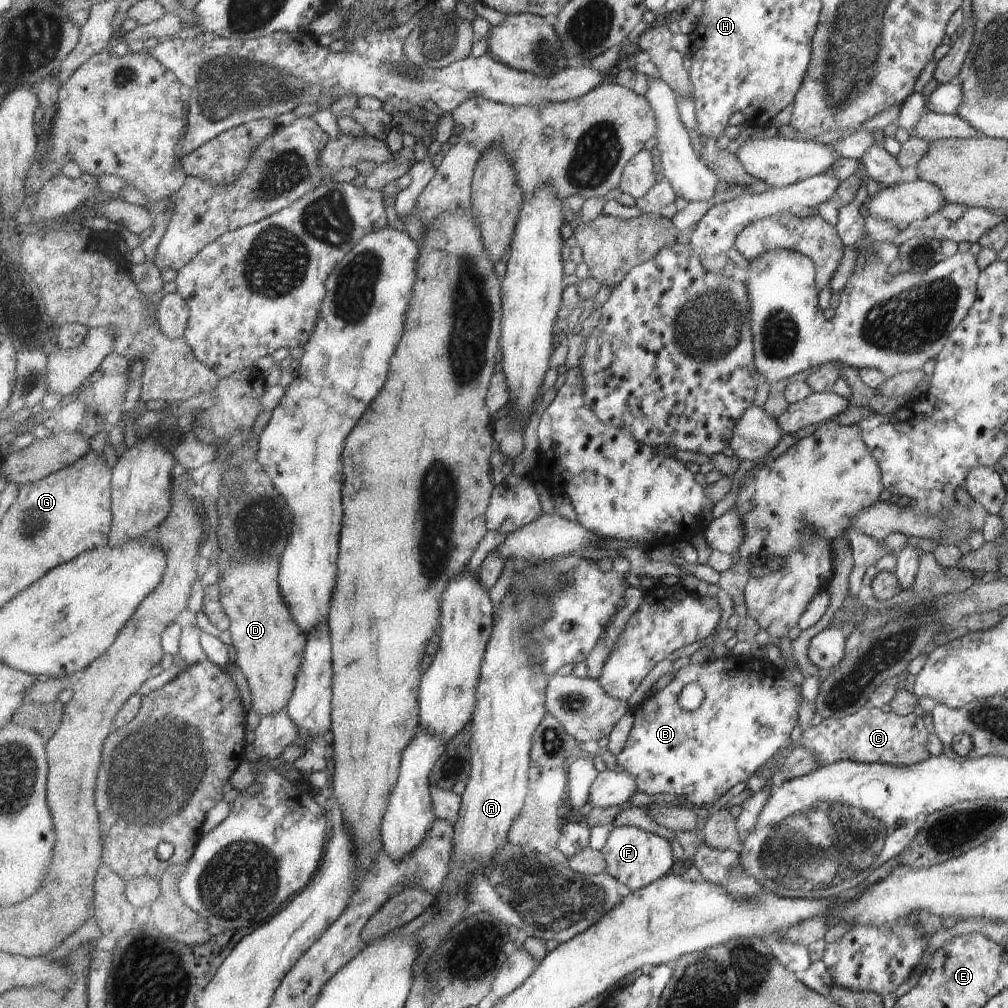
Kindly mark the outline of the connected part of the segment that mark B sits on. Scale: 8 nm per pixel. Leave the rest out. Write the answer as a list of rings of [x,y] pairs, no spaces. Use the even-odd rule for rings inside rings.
[[[735,657],[726,659],[715,659],[713,658],[710,662],[705,664],[688,664],[676,674],[676,678],[661,692],[651,694],[640,706],[632,709],[633,714],[636,717],[635,725],[629,734],[628,748],[619,754],[618,761],[625,769],[623,772],[611,772],[610,770],[602,772],[600,778],[591,791],[591,804],[596,807],[616,807],[625,806],[632,798],[636,792],[647,793],[647,794],[662,794],[670,793],[672,795],[677,795],[678,798],[686,798],[686,800],[693,805],[712,805],[712,802],[718,800],[723,795],[733,787],[738,787],[739,785],[745,785],[747,781],[761,768],[766,762],[769,761],[778,750],[780,751],[790,742],[790,735],[799,724],[799,708],[802,703],[804,703],[804,698],[801,696],[801,691],[799,690],[799,685],[796,685],[793,681],[790,681],[782,676],[782,672],[778,666],[773,665],[767,660],[760,660],[748,657]],[[688,684],[698,684],[702,690],[704,690],[704,701],[700,704],[697,710],[688,712],[680,706],[680,696],[684,692],[684,688]]]

